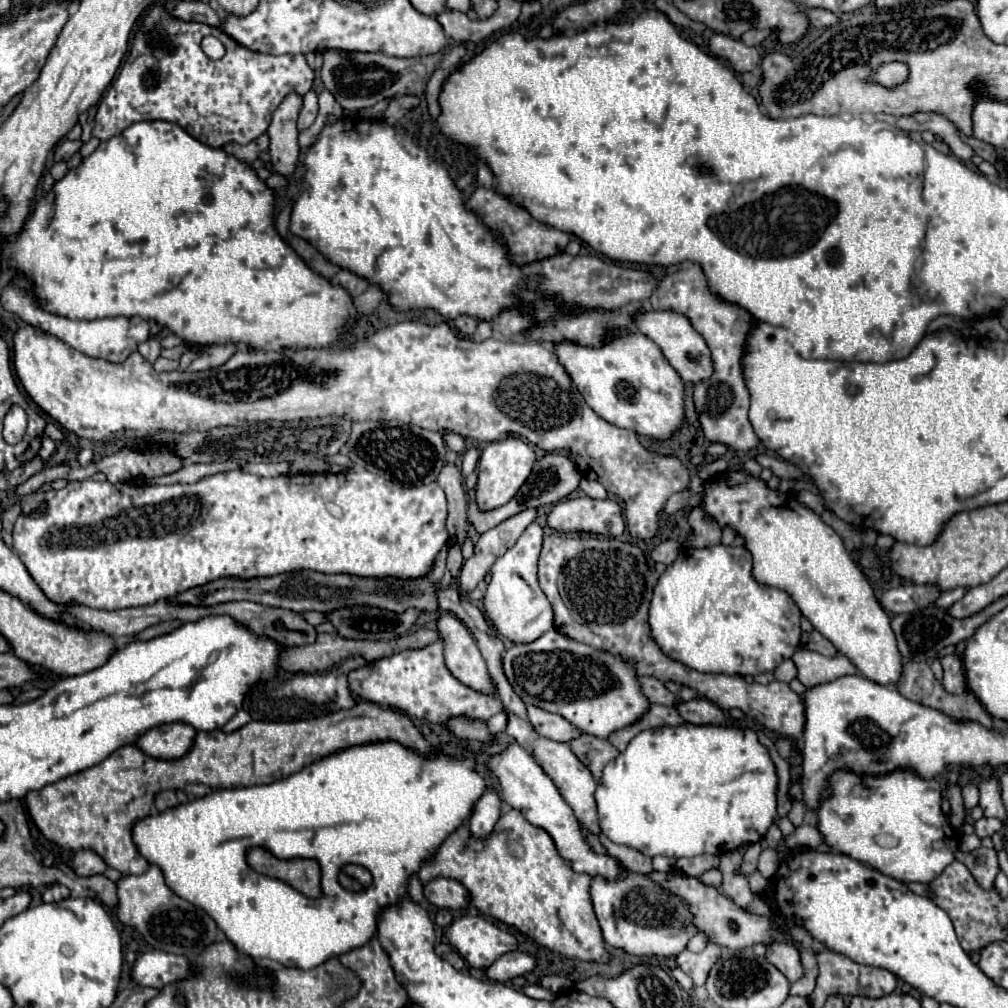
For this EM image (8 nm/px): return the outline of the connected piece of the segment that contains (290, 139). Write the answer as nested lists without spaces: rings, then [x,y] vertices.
[[[288,94],[284,102],[274,110],[272,122],[266,130],[270,138],[268,154],[272,160],[272,170],[276,174],[286,176],[290,182],[294,176],[294,168],[300,156],[298,148],[298,130],[296,130],[296,118],[302,106],[302,96]]]

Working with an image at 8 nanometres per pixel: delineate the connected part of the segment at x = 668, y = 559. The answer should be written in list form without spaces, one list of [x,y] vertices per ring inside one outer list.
[[[666,540],[658,548],[654,548],[650,556],[654,562],[662,562],[662,564],[670,566],[678,558],[678,552],[680,552],[680,544],[676,540]]]

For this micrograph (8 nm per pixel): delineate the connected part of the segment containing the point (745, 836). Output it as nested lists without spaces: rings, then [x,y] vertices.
[[[682,724],[682,726],[664,726],[664,728],[654,728],[638,734],[624,752],[610,762],[604,768],[604,776],[598,782],[598,788],[594,792],[596,806],[598,806],[598,820],[602,832],[614,842],[622,846],[630,846],[644,856],[668,856],[668,858],[692,858],[700,854],[724,854],[730,850],[738,850],[744,844],[754,844],[760,842],[766,834],[766,830],[772,824],[772,816],[776,816],[776,786],[778,786],[778,776],[774,770],[774,764],[768,756],[768,750],[758,742],[756,734],[748,728],[724,728],[724,726],[694,726],[694,724]]]

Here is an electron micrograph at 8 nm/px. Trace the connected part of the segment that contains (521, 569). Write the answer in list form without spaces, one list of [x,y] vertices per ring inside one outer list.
[[[532,522],[518,538],[518,542],[504,556],[500,556],[490,570],[490,584],[484,594],[484,610],[498,634],[514,644],[534,642],[536,638],[540,638],[540,634],[546,634],[554,628],[552,606],[546,594],[540,590],[536,578],[536,562],[542,548],[542,534],[544,528],[538,522]]]

